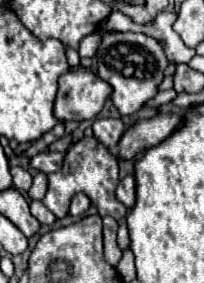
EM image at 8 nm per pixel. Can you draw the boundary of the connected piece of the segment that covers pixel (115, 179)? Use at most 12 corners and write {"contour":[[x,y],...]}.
{"contour":[[83,136],[49,174],[43,204],[57,216],[83,192],[99,216],[125,218],[117,158]]}

